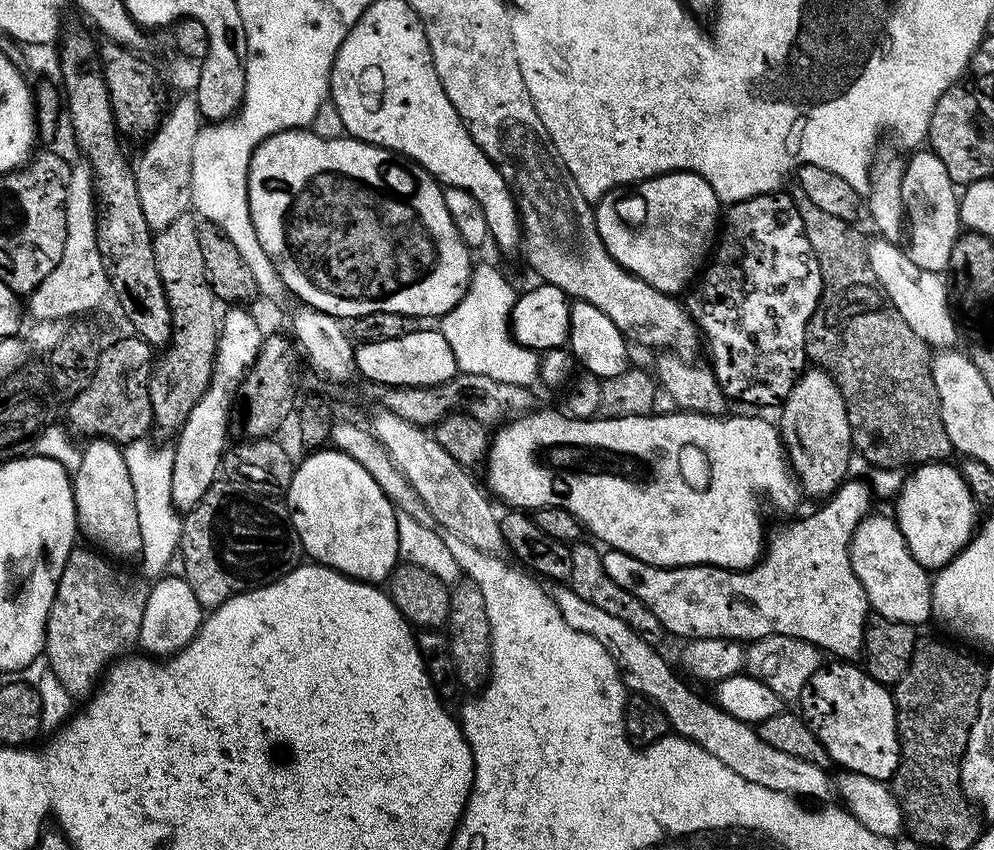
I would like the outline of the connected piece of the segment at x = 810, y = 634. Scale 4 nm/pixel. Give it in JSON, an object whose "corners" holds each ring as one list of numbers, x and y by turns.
{"corners":[[845,479,844,483,827,497,819,505,817,512,812,512,809,516,804,516,801,520,792,520,789,524,784,524,776,533,769,535,766,540,766,551,761,555,760,559,747,570,733,570,731,568,717,568,707,564,697,564,695,566,685,566,682,568,659,568,653,564,642,562,638,558,634,558,625,552,615,550,605,551,602,555,602,566,606,570,606,574,610,574,610,578,614,582,618,582,618,586,622,586,622,590,626,590,630,594,634,594,634,598,638,598,638,602,642,602,646,606,646,610,650,610,650,614,654,614,654,618,658,618,661,629,665,633,673,632,676,636,684,636,688,640,701,640,702,638,722,638,723,640,739,640,741,642,751,642,758,638,766,638,767,636,793,636,799,640,808,640,817,648,825,653,833,652,833,657,839,658,844,662,852,662,861,655,864,647,864,623,868,620,870,609,868,599,864,593,862,582,858,582,858,578,852,569,850,562,850,546,852,545,852,535,858,526,858,522,862,522,865,516,869,515,868,508,874,501,874,493,863,479,852,480]]}

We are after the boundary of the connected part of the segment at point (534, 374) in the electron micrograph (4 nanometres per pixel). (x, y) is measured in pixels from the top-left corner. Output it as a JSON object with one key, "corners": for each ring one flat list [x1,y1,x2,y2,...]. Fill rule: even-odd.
{"corners":[[484,264,473,271,466,294,445,316,439,317,438,331,450,342,454,350,456,366,460,372,486,374,486,378,498,378,498,382,510,382,526,389,540,380,540,360,537,353,524,348,510,338,510,317,516,305,517,289,507,275]]}

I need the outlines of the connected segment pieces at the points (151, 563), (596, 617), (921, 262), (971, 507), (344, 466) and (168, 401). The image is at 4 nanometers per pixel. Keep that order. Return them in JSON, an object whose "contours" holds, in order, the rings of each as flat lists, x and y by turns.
{"contours":[[[145,438,123,445,123,457,131,481,134,482,135,506,138,507,142,535,143,550,140,555,140,562,144,564,142,570,147,577,156,578,165,573,164,568,179,549,182,516,172,504,173,447,159,448,150,441,151,439]],[[557,583,553,588,556,589,551,589,551,598,564,621,574,626,574,630,582,630,582,634,598,638,598,642,606,646,624,680,625,689,657,704,666,714,668,727,675,735,702,746,702,750,714,754,714,758,718,758,722,766,730,766,734,774,742,774,742,778,758,786,787,792,788,795,805,801,816,800,808,802,824,802,831,792,833,795,834,784,830,776,828,780,829,773,825,769,819,768,814,762,802,762,802,758,782,754,782,750,774,750,774,746,762,742,759,731,749,721,734,718,711,699,703,700,694,689,687,688,672,673,671,666,664,661,663,654,652,645,655,643,649,637,638,635,629,624,622,622,622,618,614,618,614,614,606,614,606,610,578,598,578,594,574,594,567,583]],[[916,150,912,157,907,157,902,174,902,206,904,207,904,223,906,225,906,251,914,266,922,266,922,270,943,273,950,262,950,250,954,250,954,242,962,231,960,223,960,201,957,185,952,183,950,174,946,174,946,166,931,150]],[[952,462,918,464,911,469,909,476,903,477,900,493,894,498,895,522,906,538,910,554,923,568,939,570,946,567,963,550,978,528,978,505,970,494,970,486,965,482,959,467]],[[328,446,323,450,309,452,303,457,304,461,297,463,292,469,292,481,286,493,286,503,292,517,292,528,298,534,300,547,308,552,313,561,332,568,343,576,351,576,354,580,363,580,366,584,379,585,387,581,388,575,396,568,400,560,398,550,397,509,391,500,366,474,366,466,354,462,344,452,337,452]],[[185,214,174,218,170,226,159,229,153,235,154,262,158,266,158,278,166,290,166,302,170,306,172,338,164,352,152,366,150,378,150,406,155,427,179,430,187,420,190,410,197,406,207,390,217,356,220,323,216,307,218,301,208,285,206,270,202,266,202,250,198,246,195,215]]]}

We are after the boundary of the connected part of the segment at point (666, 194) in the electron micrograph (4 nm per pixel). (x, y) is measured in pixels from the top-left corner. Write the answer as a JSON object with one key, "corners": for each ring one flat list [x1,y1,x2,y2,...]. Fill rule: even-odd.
{"corners":[[665,172,663,176,639,181,634,190,607,192,602,199,595,201,594,211,598,234,614,262,654,286,654,290,680,294,688,283,691,285,697,279,698,273,705,267,706,257,718,236,722,201,716,197,710,182,706,182,704,176,693,172]]}

